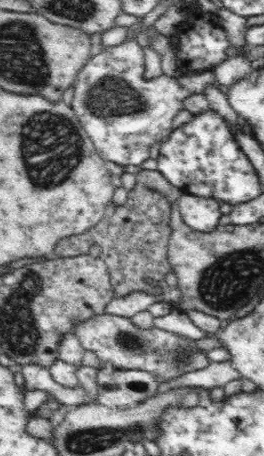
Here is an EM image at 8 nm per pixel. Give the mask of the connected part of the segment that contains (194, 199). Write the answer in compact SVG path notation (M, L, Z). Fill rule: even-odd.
M182 194L177 203L183 221L191 227L191 230L206 233L213 231L219 225L221 208L219 202L212 198Z

